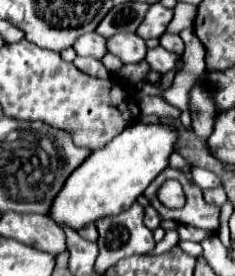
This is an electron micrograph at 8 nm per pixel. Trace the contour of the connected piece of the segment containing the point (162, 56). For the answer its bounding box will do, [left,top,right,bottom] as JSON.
[145,45,181,73]

